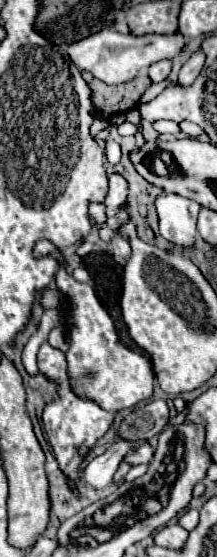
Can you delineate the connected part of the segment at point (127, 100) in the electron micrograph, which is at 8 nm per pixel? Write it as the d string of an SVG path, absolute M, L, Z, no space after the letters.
M136 78L132 82L108 86L102 80L98 80L98 86L90 86L92 90L92 104L98 116L110 118L114 114L120 114L124 110L130 110L136 106L138 98L144 94L144 90L150 86L150 78Z

